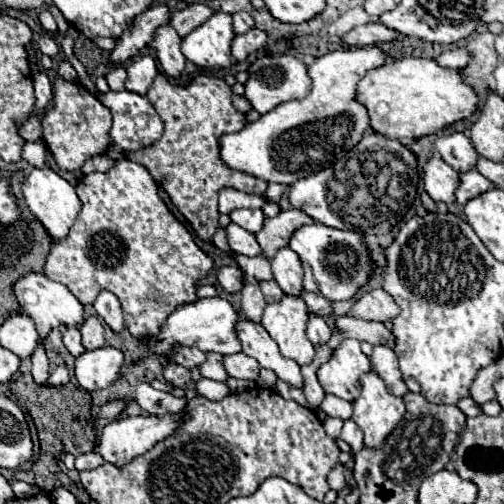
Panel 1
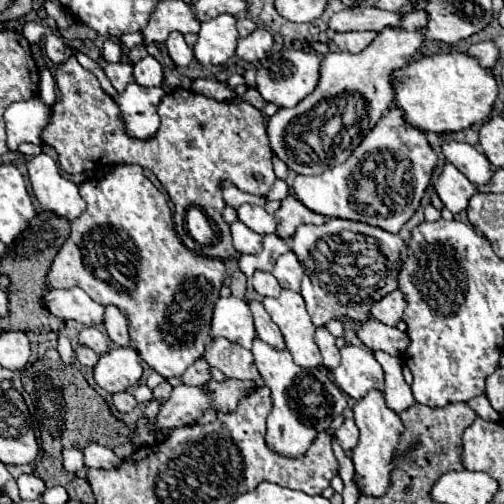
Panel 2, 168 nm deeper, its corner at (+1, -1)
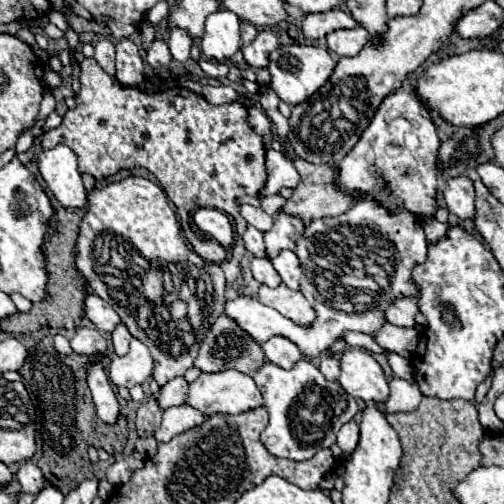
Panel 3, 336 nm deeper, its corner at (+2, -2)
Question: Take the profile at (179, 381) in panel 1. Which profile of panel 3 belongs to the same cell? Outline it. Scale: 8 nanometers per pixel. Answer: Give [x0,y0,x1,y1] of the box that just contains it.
[137,397,163,437]

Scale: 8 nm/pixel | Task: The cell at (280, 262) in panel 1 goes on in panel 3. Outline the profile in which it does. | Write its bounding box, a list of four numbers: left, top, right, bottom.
[271,251,303,289]

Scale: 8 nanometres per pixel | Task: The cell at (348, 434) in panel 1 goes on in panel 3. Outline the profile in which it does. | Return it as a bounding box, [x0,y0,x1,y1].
[337,421,359,453]

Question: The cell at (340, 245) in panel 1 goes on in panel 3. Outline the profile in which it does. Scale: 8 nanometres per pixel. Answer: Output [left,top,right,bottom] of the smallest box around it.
[225,201,427,357]

